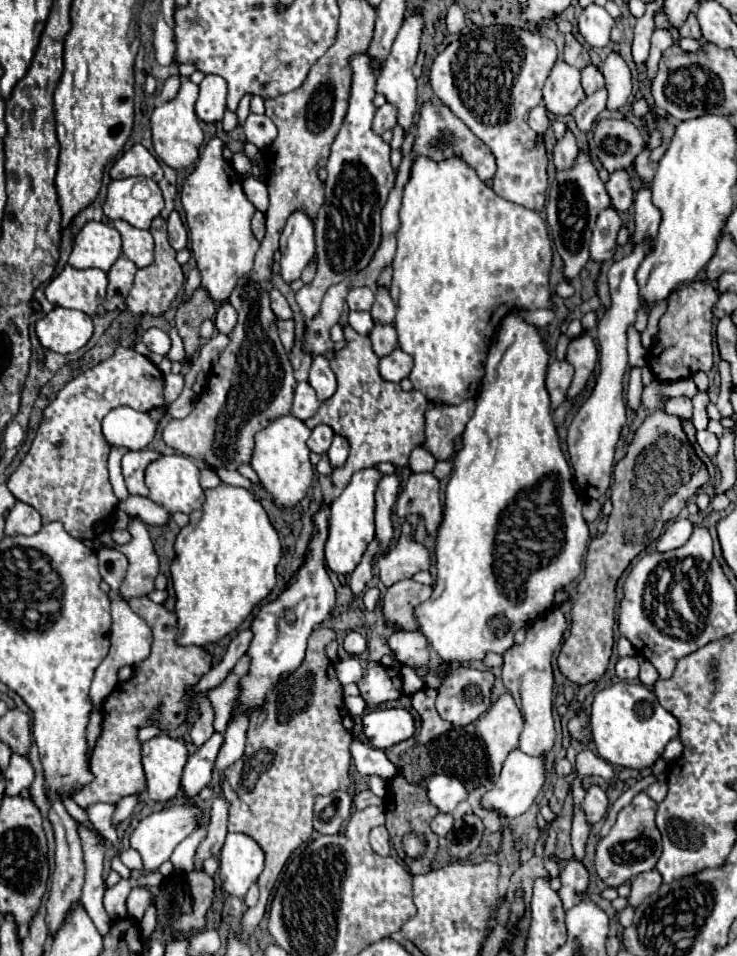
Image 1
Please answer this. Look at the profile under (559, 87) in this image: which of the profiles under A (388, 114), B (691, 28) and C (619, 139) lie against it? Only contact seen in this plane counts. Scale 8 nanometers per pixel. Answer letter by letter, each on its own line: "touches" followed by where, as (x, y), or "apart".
A: apart
B: apart
C: apart

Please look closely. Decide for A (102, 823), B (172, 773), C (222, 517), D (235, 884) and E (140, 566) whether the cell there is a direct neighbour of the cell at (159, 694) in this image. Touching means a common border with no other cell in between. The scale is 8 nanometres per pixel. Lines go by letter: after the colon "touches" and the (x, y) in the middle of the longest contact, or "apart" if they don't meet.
A: touches (100, 802)
B: touches (143, 768)
C: touches (176, 634)
D: apart
E: touches (137, 596)

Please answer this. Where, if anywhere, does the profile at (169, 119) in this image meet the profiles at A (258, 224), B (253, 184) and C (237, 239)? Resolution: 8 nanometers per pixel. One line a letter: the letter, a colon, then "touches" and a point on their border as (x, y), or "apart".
A: apart
B: apart
C: touches (195, 161)

